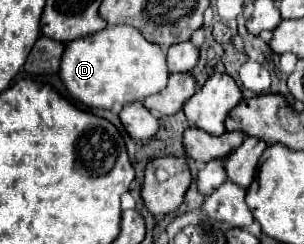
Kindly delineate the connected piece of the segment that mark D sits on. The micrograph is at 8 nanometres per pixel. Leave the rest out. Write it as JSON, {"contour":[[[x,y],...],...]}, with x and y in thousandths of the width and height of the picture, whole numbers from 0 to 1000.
{"contour":[[[352,102],[345,119],[260,152],[234,176],[220,176],[207,250],[201,250],[201,324],[227,373],[227,389],[260,414],[280,439],[299,447],[378,447],[378,430],[418,430],[431,414],[464,414],[490,389],[523,381],[556,324],[556,283],[549,283],[549,217],[530,184],[490,176],[457,119],[431,102]]]}

